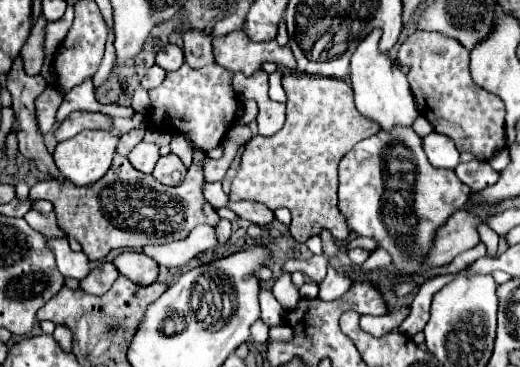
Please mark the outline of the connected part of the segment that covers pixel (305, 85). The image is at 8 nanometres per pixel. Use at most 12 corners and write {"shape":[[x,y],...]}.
{"shape":[[282,78],[286,124],[254,136],[230,200],[290,234],[350,238],[338,162],[380,126],[346,80]]}

